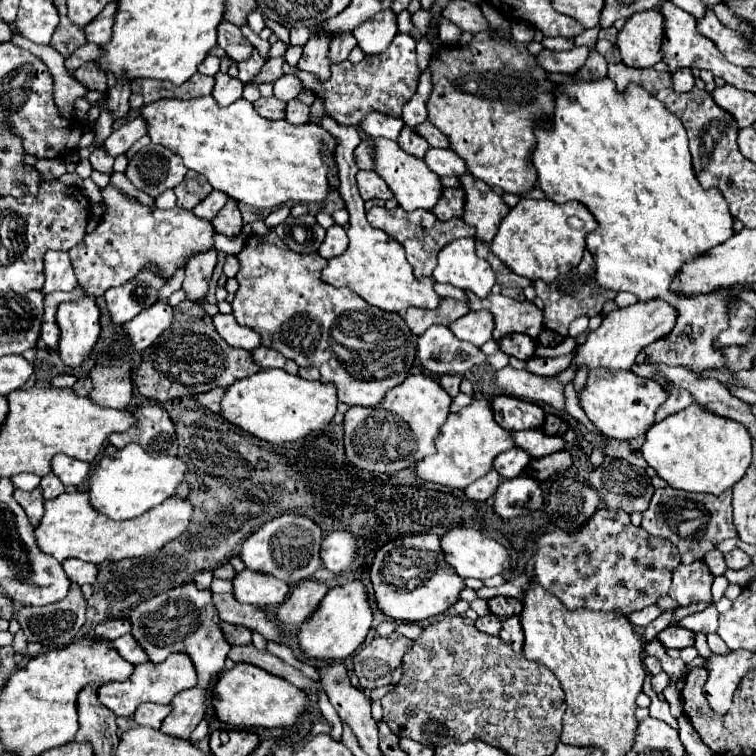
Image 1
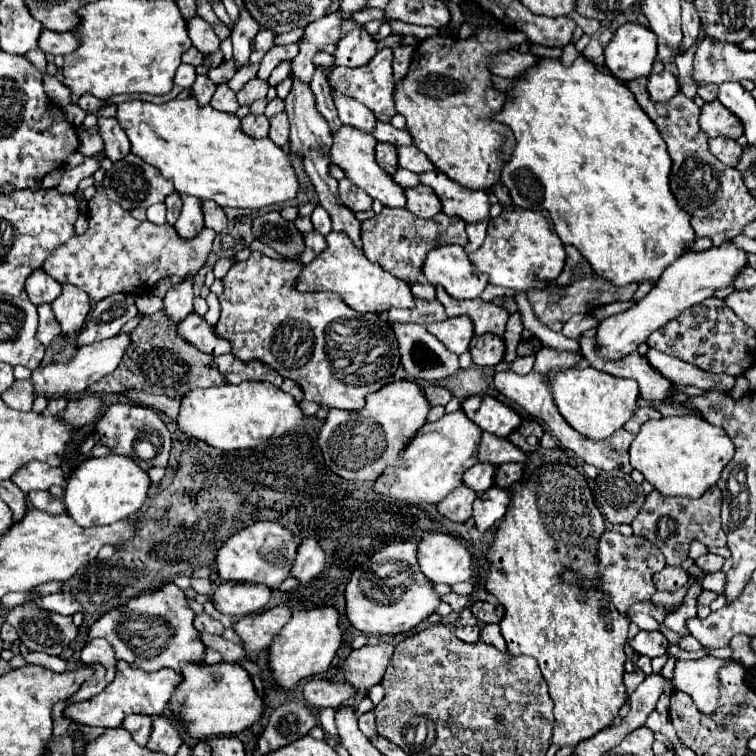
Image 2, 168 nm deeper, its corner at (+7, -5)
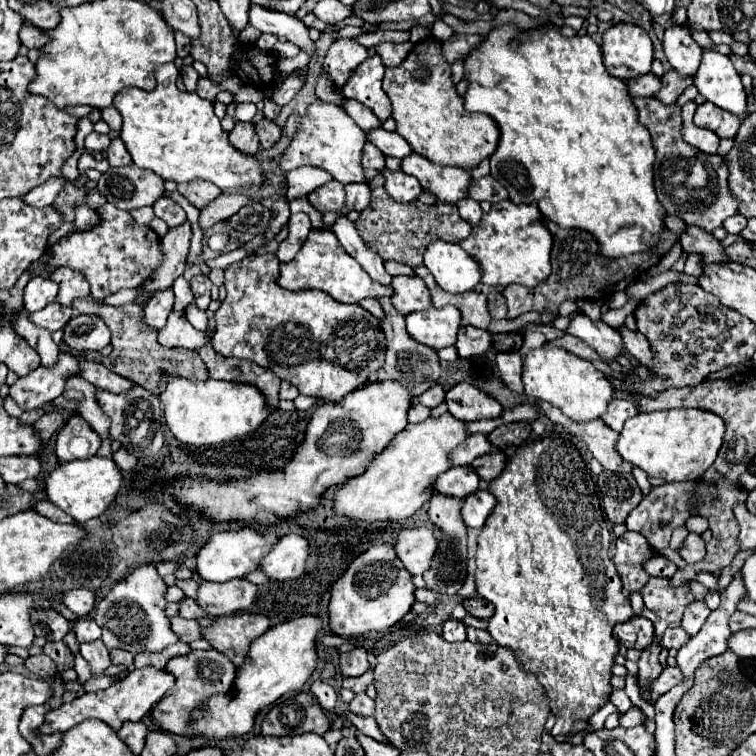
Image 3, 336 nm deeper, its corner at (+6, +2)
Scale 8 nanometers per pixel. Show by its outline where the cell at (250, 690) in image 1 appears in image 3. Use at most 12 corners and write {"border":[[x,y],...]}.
{"border":[[191,651],[165,671],[173,689],[153,723],[187,735],[191,711],[229,693],[235,665],[219,651]]}

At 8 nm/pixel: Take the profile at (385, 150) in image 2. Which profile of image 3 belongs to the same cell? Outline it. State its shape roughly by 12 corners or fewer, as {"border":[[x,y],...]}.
{"border":[[365,143],[363,171],[367,181],[385,167],[383,153]]}

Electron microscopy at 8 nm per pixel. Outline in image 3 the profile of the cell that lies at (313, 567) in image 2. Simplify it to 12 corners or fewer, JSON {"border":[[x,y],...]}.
{"border":[[283,535],[259,569],[271,581],[297,579],[309,543]]}

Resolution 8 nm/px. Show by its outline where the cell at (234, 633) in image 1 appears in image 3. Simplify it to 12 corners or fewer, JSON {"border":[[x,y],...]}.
{"border":[[193,599],[179,601],[179,615],[185,619],[205,617]]}

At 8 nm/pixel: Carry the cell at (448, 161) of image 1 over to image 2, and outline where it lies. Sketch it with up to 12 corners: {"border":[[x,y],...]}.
{"border":[[398,146],[398,164],[416,174],[434,170],[414,146]]}

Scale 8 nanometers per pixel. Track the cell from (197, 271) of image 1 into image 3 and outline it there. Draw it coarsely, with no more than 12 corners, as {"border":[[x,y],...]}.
{"border":[[173,291],[155,293],[143,307],[143,323],[161,329],[173,311]]}

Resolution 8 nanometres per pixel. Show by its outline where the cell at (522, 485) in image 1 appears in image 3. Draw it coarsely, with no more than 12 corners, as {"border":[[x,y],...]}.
{"border":[[489,491],[463,499],[461,517],[467,527],[479,529],[495,507]]}

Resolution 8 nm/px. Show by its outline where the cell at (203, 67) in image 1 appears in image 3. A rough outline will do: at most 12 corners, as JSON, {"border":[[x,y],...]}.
{"border":[[175,63],[153,91],[113,101],[133,163],[221,191],[261,185],[213,103],[179,91]]}

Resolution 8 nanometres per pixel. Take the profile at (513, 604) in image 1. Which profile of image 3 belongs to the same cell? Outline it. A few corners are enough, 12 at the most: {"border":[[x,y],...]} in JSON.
{"border":[[481,597],[465,599],[463,607],[477,619],[489,619],[493,605]]}

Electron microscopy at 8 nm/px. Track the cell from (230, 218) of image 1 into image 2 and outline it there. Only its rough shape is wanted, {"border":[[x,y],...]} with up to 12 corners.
{"border":[[202,202],[206,228],[224,234],[228,218],[224,210],[210,202]]}

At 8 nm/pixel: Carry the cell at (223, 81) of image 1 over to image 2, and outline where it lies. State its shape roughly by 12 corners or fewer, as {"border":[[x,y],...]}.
{"border":[[198,76],[192,86],[200,106],[208,106],[216,84]]}

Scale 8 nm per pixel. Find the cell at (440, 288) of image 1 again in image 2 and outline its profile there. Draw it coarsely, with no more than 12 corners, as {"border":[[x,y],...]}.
{"border":[[414,284],[414,298],[434,300],[436,288],[432,284]]}

